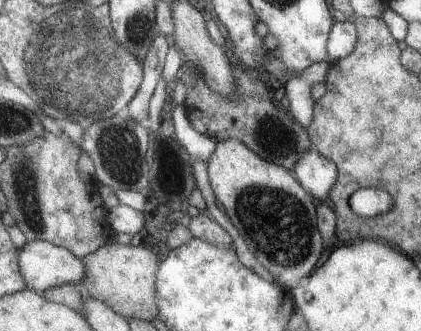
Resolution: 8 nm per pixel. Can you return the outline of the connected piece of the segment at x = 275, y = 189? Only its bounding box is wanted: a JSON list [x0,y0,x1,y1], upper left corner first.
[207,138,322,289]

